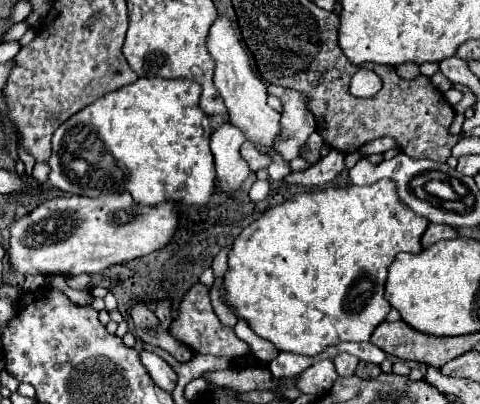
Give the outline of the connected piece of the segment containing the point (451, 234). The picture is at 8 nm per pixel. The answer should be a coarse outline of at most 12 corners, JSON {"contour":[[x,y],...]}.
{"contour":[[429,224],[421,246],[457,238],[451,226]]}

